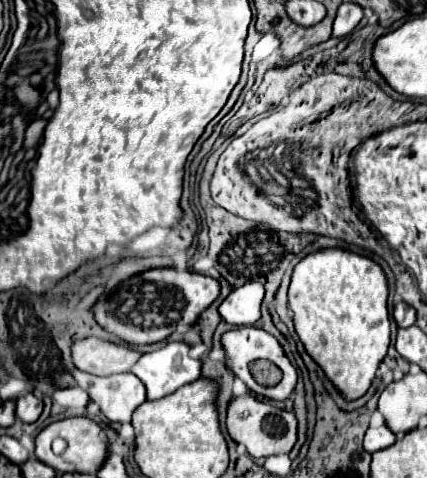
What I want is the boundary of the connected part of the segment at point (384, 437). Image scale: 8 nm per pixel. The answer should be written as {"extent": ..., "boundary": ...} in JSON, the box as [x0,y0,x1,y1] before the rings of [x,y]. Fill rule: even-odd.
{"extent":[364,424,396,454],"boundary":[[[386,424],[376,426],[376,428],[370,426],[370,428],[366,430],[364,448],[366,448],[370,454],[374,454],[374,452],[378,452],[378,450],[384,450],[384,448],[392,446],[394,442],[396,442],[396,434],[392,434],[392,430],[388,430]]]}

